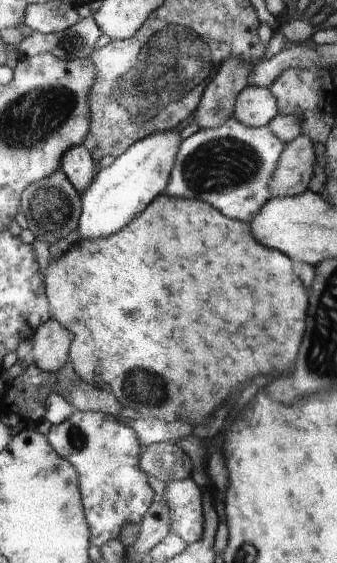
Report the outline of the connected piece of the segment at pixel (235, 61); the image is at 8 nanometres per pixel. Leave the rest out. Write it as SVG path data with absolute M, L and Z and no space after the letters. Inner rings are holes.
M229 57L216 79L208 85L200 109L197 109L195 123L200 129L213 129L234 118L237 95L247 86L247 77L253 66L239 57Z

